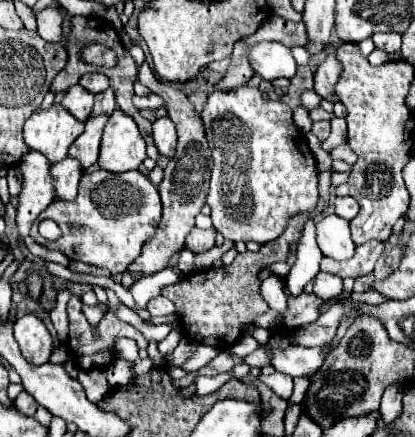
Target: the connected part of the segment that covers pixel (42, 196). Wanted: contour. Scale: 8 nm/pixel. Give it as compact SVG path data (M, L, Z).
M26 153L18 163L18 169L24 175L24 183L18 195L16 225L18 233L24 237L30 233L30 225L36 219L36 215L54 201L56 193L50 173L50 161L42 153Z

